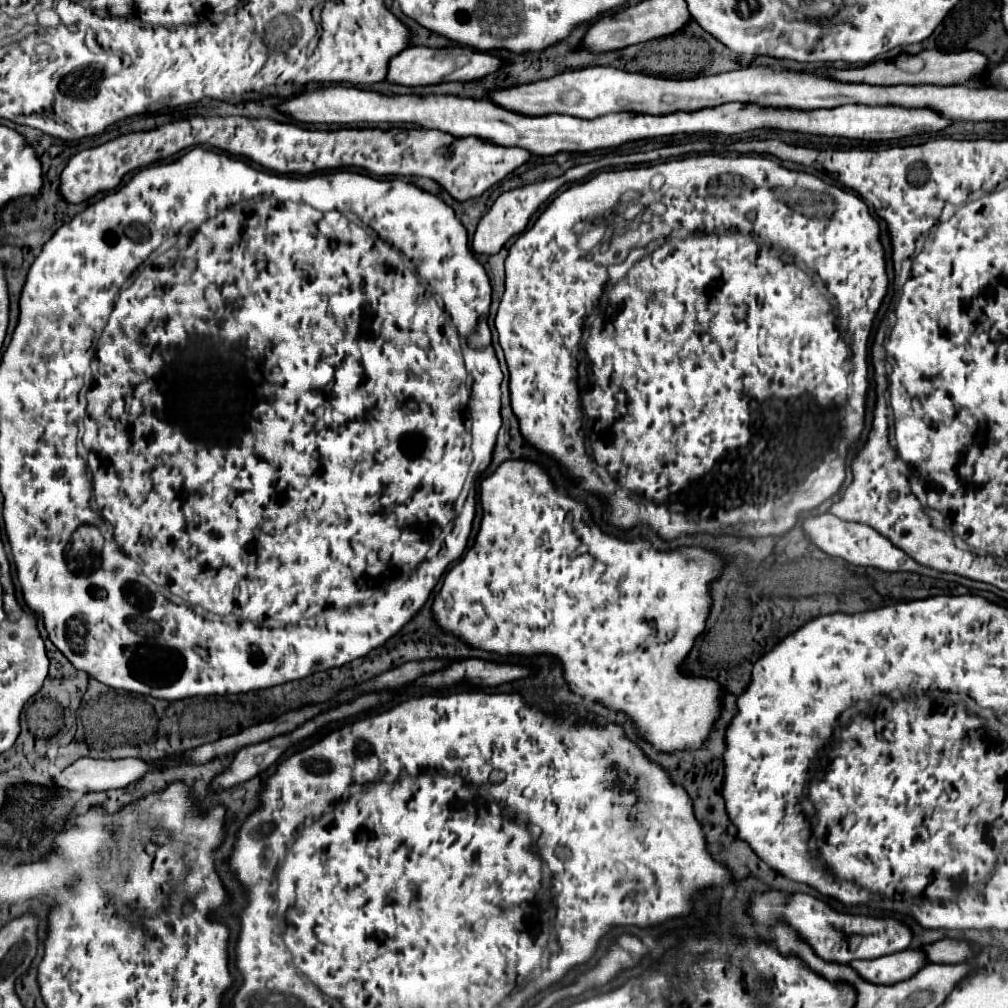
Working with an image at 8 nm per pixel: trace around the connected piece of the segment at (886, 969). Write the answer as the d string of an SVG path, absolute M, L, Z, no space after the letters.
M908 948L890 956L874 958L874 960L854 960L850 966L868 982L874 984L894 984L906 978L912 978L926 962L922 958L922 950Z

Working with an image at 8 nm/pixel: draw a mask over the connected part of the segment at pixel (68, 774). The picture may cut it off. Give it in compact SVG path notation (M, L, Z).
M80 758L50 782L62 790L72 790L78 794L86 794L92 790L110 790L122 788L130 782L138 780L146 774L146 762L138 758L122 758L122 760L94 760Z

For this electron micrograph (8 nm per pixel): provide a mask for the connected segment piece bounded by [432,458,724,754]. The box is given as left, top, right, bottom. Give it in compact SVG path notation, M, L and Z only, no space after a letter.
M520 458L504 460L492 476L486 476L480 480L480 490L482 490L480 502L484 506L484 516L482 516L482 526L476 534L474 546L464 554L462 560L458 560L450 568L440 592L436 594L434 604L432 604L432 618L442 628L442 632L444 634L452 632L454 638L458 638L462 644L466 644L470 648L496 652L502 657L519 655L524 658L534 658L540 654L554 656L562 666L564 682L568 684L572 694L594 700L610 712L630 714L630 720L632 720L636 732L640 732L642 740L652 744L658 752L672 754L676 750L698 750L698 746L704 746L706 738L710 736L710 730L714 728L714 722L718 718L722 718L722 710L724 710L722 686L718 686L718 682L710 680L708 676L686 674L686 672L682 672L682 666L686 662L688 654L692 652L696 638L704 632L704 626L706 626L706 620L708 620L708 614L712 608L712 594L710 594L712 582L716 582L718 574L722 574L722 558L718 558L718 554L710 554L710 550L698 550L696 546L686 546L686 550L662 552L662 550L656 550L646 540L634 538L630 542L624 542L616 536L608 536L600 526L596 526L596 522L592 518L592 510L584 502L574 500L568 492L554 486L552 478L546 474L546 468L542 464L536 464L530 460L520 460Z

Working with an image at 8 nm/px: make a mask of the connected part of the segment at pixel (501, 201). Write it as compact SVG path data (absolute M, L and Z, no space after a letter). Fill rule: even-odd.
M598 161L570 168L564 176L560 178L554 178L554 180L542 180L542 182L536 182L536 184L528 184L528 186L522 186L522 188L516 188L516 190L510 190L510 192L504 192L498 196L498 200L492 204L492 208L488 210L486 216L482 216L482 220L478 222L478 228L476 228L476 234L474 234L474 240L472 240L472 248L476 254L486 254L486 256L494 256L498 254L504 244L512 238L512 236L518 236L526 230L528 226L528 220L532 218L532 214L556 192L560 190L564 184L568 182L576 182L576 180L582 180L589 174L599 169Z

